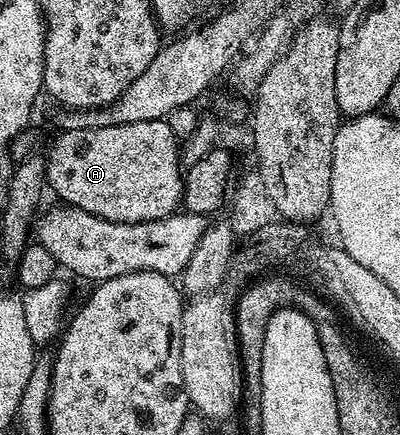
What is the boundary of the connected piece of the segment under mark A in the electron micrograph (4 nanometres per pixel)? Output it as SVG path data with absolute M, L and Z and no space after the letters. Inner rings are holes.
M163 119L144 120L140 124L116 124L112 128L96 128L95 130L64 130L57 135L59 138L50 146L50 154L46 159L46 180L49 189L59 194L61 201L67 206L74 206L78 210L88 212L92 216L101 216L104 220L113 222L147 222L175 213L182 200L182 183L184 181L184 162L178 159L178 146L180 140L172 132L172 128Z

